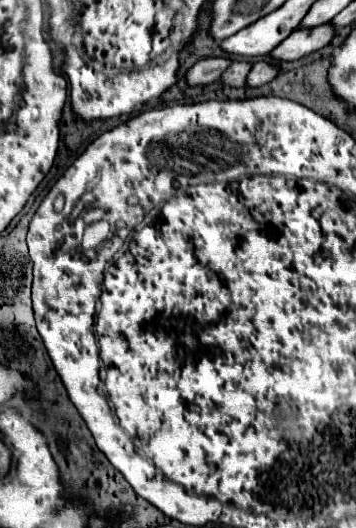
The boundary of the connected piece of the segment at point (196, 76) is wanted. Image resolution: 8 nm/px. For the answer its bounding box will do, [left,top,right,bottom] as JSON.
[185,58,229,86]

